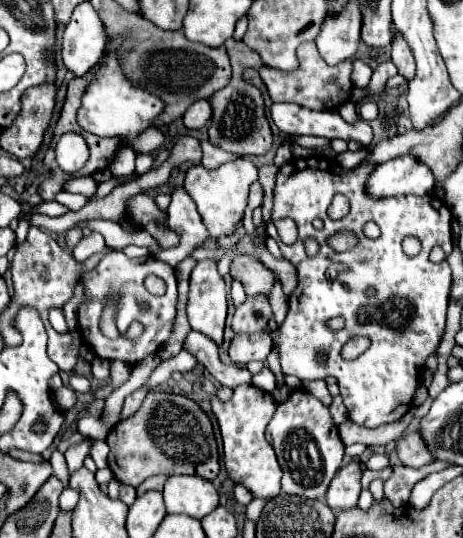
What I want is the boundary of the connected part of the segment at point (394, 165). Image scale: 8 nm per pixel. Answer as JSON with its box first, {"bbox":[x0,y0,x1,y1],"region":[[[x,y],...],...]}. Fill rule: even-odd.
{"bbox":[367,154,435,196],"region":[[[403,154],[383,162],[373,178],[367,182],[367,192],[373,196],[399,196],[399,194],[431,194],[435,178],[427,164],[413,154]]]}

